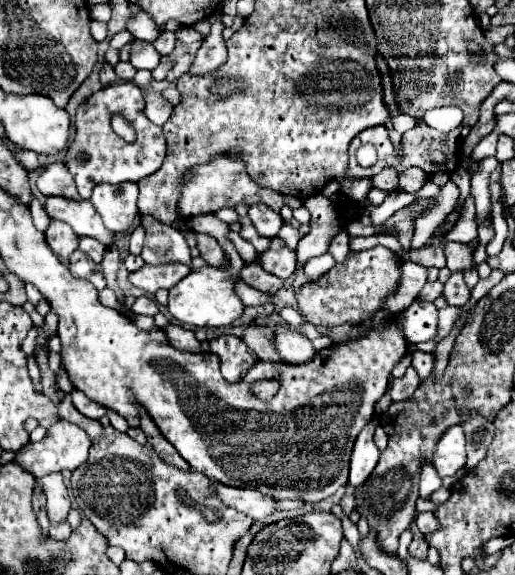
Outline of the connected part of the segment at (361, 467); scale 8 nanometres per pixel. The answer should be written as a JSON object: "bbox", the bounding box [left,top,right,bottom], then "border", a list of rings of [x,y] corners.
{"bbox":[350,417,378,487],"border":[[[376,417],[360,431],[360,435],[356,437],[354,443],[354,451],[352,451],[352,459],[350,459],[350,485],[358,487],[366,481],[366,477],[372,473],[372,469],[378,463],[378,447],[372,441],[374,429],[376,429],[378,421]]]}

